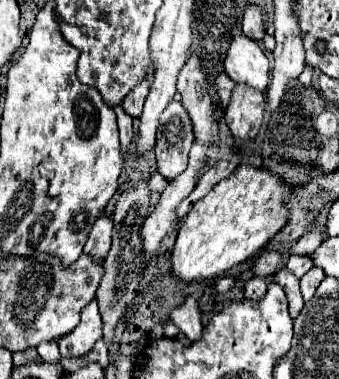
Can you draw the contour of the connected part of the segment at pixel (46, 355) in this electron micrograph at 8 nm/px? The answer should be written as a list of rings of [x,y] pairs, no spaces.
[[[42,342],[38,346],[38,354],[44,362],[60,362],[60,352],[58,352],[58,344],[56,342]]]

